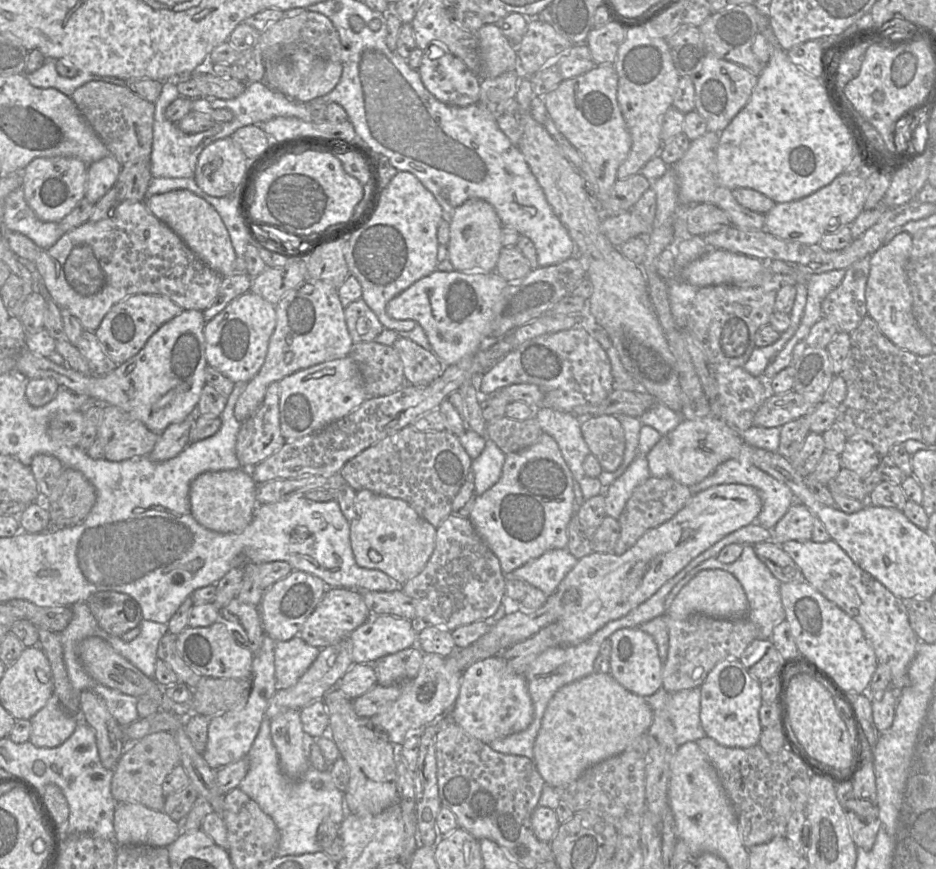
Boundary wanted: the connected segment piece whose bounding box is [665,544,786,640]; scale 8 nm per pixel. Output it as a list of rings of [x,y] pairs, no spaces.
[[[742,545],[743,552],[741,556],[733,563],[726,564],[720,562],[717,558],[705,560],[700,565],[692,569],[684,576],[670,591],[665,600],[665,611],[680,592],[680,590],[699,572],[707,569],[720,569],[732,574],[742,585],[749,602],[749,619],[757,626],[759,630],[759,639],[771,640],[774,628],[786,619],[786,614],[780,595],[780,582],[770,572],[767,566],[757,557],[753,545]]]

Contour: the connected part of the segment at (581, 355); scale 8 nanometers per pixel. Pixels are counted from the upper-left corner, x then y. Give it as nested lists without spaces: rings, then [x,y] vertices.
[[[585,325],[533,338],[507,353],[480,378],[480,394],[490,396],[498,390],[512,385],[530,383],[539,387],[544,398],[542,407],[571,413],[574,408],[599,405],[613,390],[611,363],[599,342],[589,333]]]

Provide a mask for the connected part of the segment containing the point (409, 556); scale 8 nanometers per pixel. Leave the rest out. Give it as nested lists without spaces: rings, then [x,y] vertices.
[[[370,490],[356,491],[354,507],[356,517],[350,522],[350,544],[358,566],[378,569],[401,585],[424,569],[435,548],[436,527],[421,518],[404,500],[378,495]]]

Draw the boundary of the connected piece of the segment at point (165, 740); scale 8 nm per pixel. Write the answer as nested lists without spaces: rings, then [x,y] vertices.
[[[156,732],[130,743],[119,758],[111,781],[111,793],[117,803],[137,802],[155,811],[163,811],[162,784],[179,764],[179,747],[173,733]]]

